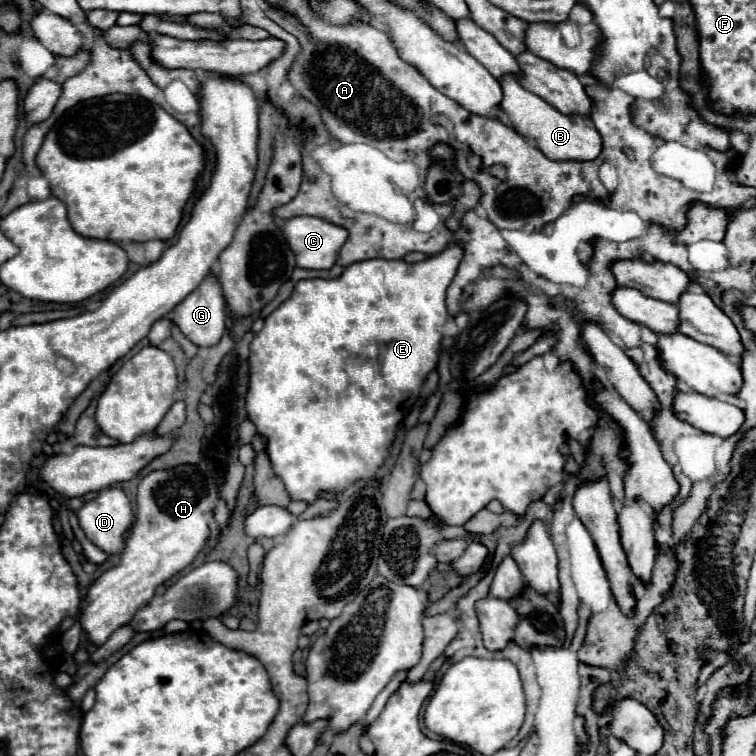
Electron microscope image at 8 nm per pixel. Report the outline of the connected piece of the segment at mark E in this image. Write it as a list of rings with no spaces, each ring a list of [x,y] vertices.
[[[450,242],[442,254],[436,254],[432,258],[426,258],[416,264],[406,264],[404,260],[384,260],[384,258],[372,258],[366,262],[356,262],[348,266],[340,278],[334,280],[300,280],[296,282],[296,288],[292,296],[282,302],[266,320],[264,328],[254,336],[250,344],[250,388],[246,396],[246,410],[250,420],[256,424],[258,434],[268,438],[266,452],[270,456],[270,462],[274,466],[274,472],[282,478],[286,484],[286,490],[290,492],[292,500],[306,500],[314,502],[320,490],[344,490],[356,480],[368,480],[372,478],[378,468],[384,464],[384,458],[388,454],[388,448],[394,440],[394,430],[406,416],[406,410],[412,408],[416,402],[422,382],[430,370],[438,364],[438,348],[442,338],[442,326],[446,324],[448,312],[446,312],[446,290],[450,282],[456,276],[456,270],[460,266],[460,260],[464,256],[464,248],[460,242]]]

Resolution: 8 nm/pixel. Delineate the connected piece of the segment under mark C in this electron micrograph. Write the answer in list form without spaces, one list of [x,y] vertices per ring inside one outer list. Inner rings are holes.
[[[314,216],[290,218],[282,232],[296,254],[296,264],[310,270],[330,270],[348,238],[342,226],[334,226],[332,222]]]

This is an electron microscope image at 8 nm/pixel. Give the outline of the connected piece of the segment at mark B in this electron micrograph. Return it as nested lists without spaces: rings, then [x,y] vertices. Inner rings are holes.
[[[504,76],[500,80],[502,84],[502,112],[512,120],[512,126],[518,134],[524,138],[530,138],[536,142],[536,146],[550,158],[550,160],[576,160],[576,162],[590,162],[596,160],[602,154],[602,136],[592,126],[588,118],[582,116],[566,116],[552,108],[548,102],[544,102],[534,92],[526,90],[516,78]]]

